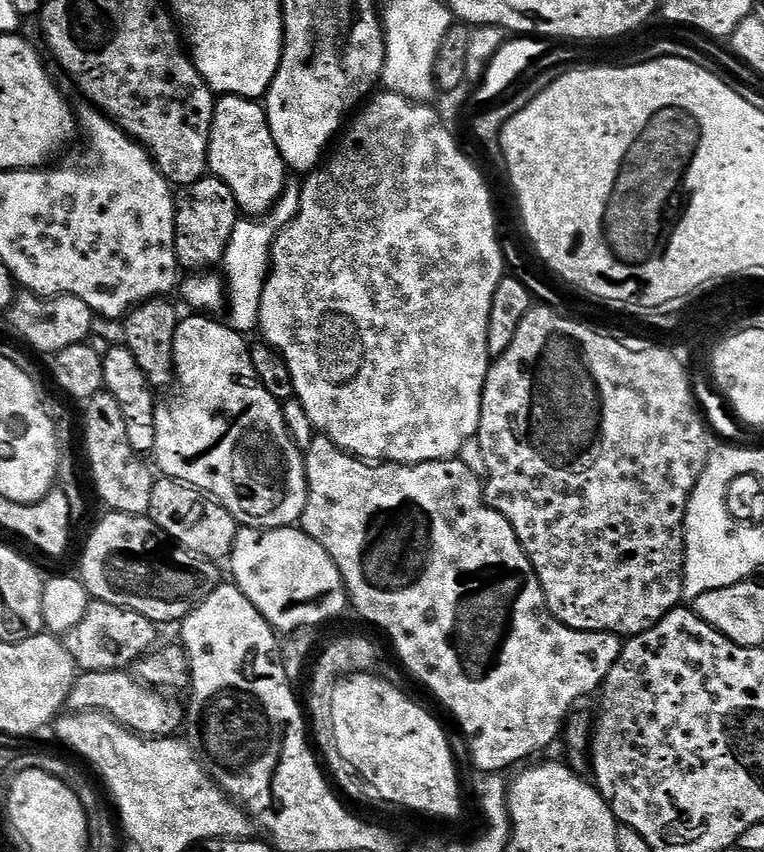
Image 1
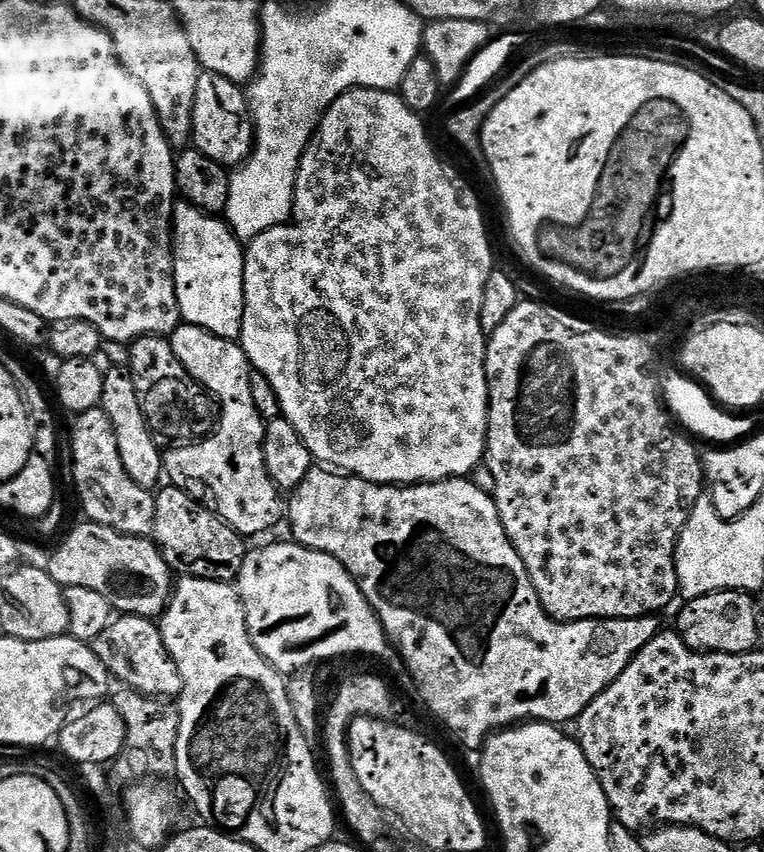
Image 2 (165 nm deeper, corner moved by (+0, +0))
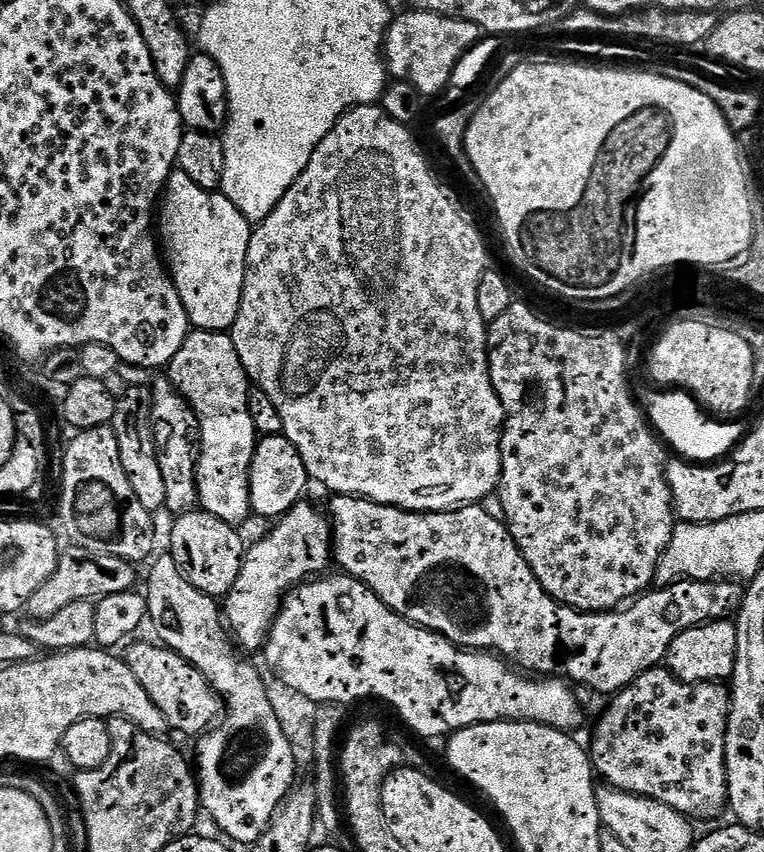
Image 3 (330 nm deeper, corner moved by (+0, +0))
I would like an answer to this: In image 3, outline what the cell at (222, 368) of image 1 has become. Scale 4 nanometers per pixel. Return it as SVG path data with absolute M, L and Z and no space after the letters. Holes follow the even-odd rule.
M189 331L178 354L174 354L171 364L167 365L166 376L196 411L200 429L196 462L196 481L200 495L199 507L203 511L214 514L214 518L222 518L222 522L240 526L247 516L253 515L250 474L258 433L254 426L254 418L250 418L250 406L248 405L250 381L242 366L242 358L238 358L238 350L234 346L231 335L223 332Z

